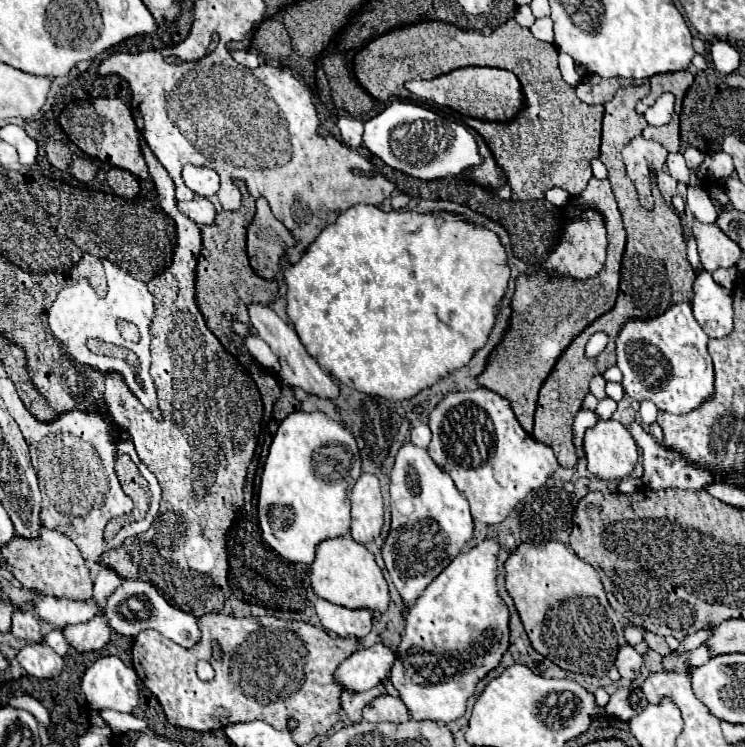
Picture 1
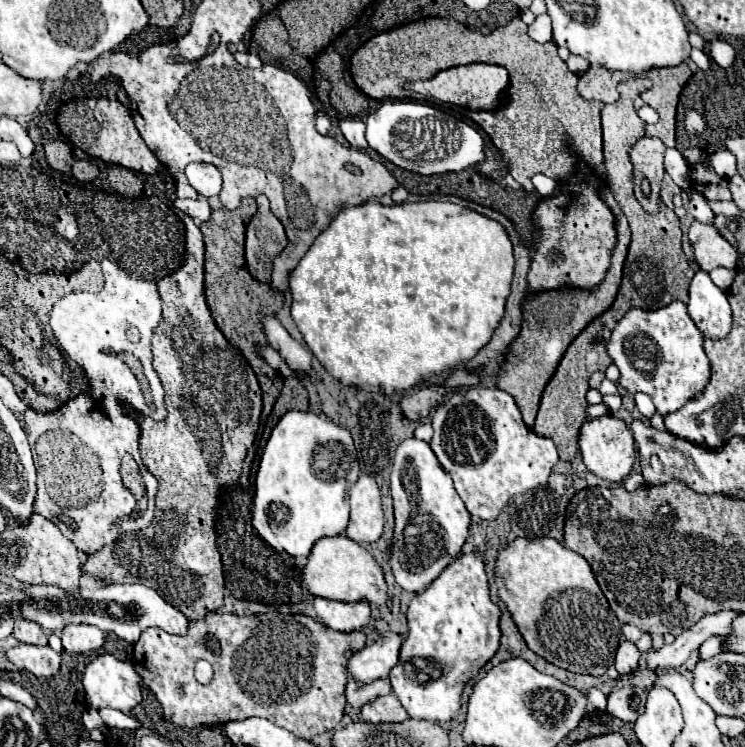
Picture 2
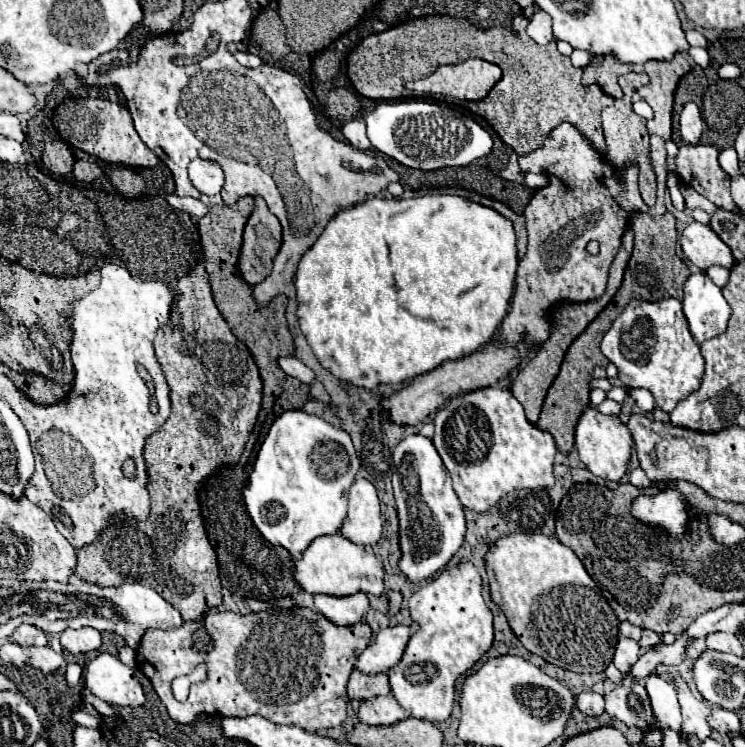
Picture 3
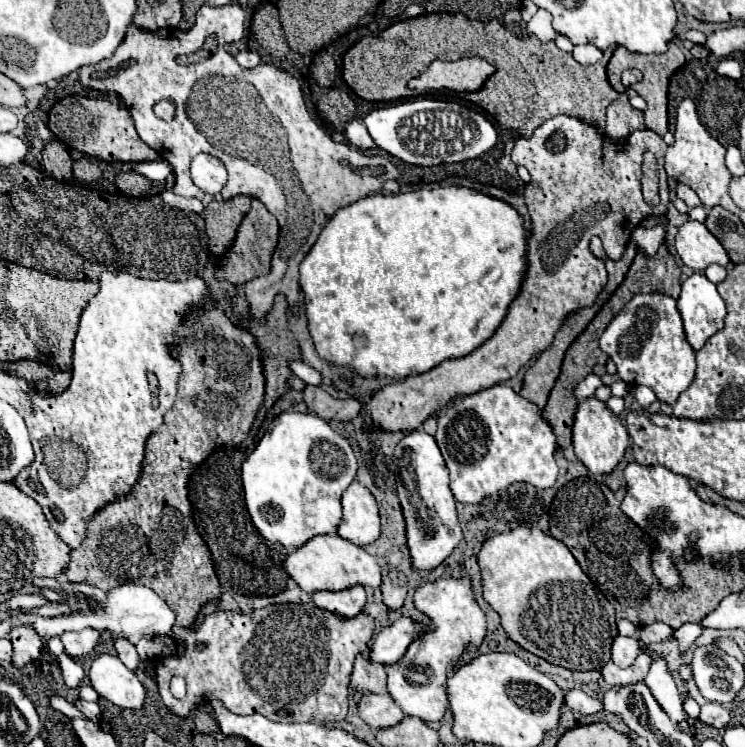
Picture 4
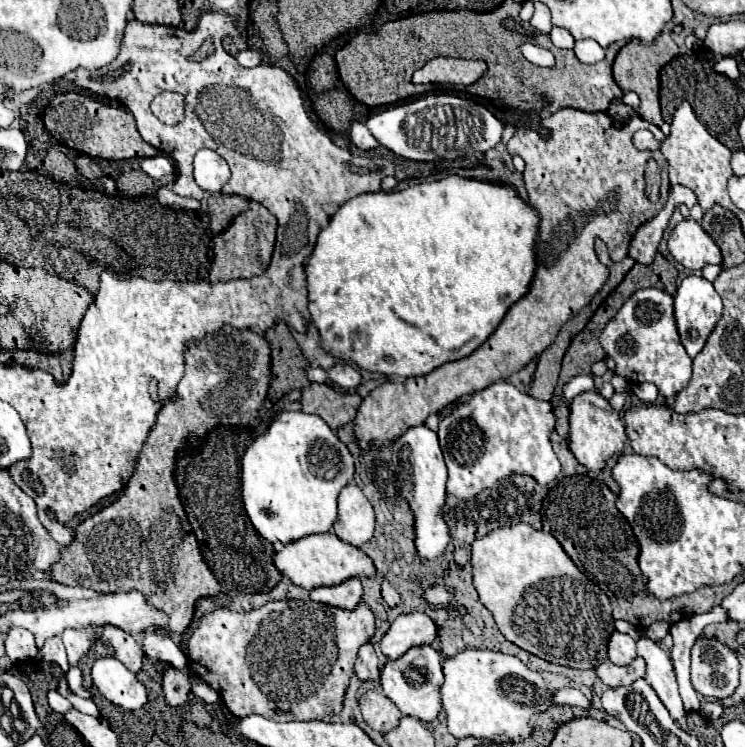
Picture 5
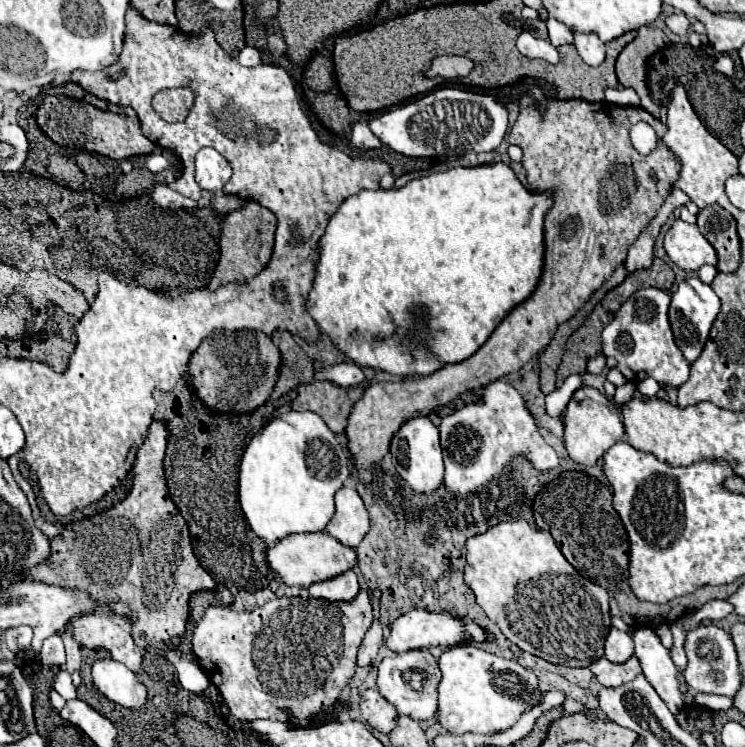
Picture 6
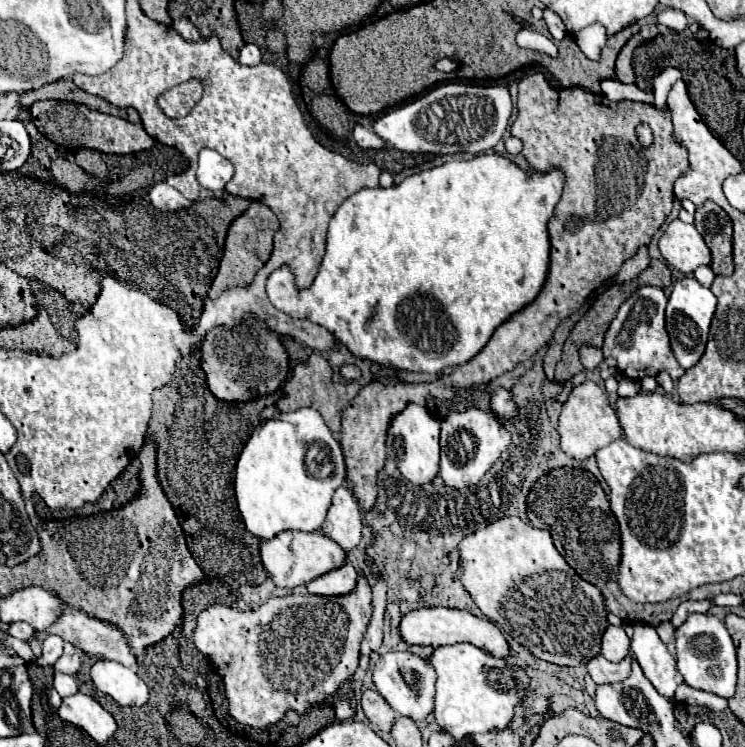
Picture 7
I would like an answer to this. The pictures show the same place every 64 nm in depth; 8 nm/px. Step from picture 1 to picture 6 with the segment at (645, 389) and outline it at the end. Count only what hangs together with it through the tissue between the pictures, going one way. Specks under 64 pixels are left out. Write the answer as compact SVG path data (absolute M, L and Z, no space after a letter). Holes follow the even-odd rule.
M640 288L622 304L614 320L602 332L604 356L614 356L618 362L616 368L634 384L644 378L654 378L664 388L664 384L680 386L688 380L690 366L674 344L674 336L668 324L668 304L668 292L660 288Z

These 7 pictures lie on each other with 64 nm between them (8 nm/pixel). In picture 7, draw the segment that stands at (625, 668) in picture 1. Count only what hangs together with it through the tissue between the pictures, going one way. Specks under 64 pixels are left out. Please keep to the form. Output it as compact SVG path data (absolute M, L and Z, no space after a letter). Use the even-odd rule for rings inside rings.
M608 626L602 634L602 656L610 662L620 662L630 654L630 638L624 628Z

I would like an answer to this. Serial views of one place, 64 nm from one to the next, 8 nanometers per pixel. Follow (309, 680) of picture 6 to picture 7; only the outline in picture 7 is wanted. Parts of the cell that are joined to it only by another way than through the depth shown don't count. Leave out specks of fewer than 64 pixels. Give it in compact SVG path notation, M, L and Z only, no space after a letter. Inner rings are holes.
M364 574L358 576L354 592L346 596L314 596L314 594L288 594L270 598L256 610L240 612L224 604L212 604L198 614L194 644L218 668L230 714L240 724L252 728L268 728L284 718L288 710L304 714L310 706L322 704L326 696L334 694L358 668L360 642L372 616L372 590Z

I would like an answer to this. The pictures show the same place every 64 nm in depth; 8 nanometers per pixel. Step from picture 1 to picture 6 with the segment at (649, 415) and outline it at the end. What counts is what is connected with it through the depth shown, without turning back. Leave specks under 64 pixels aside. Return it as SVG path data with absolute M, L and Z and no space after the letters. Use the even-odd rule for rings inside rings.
M646 378L646 380L642 380L642 382L638 382L638 392L642 394L642 396L648 396L648 398L652 398L652 396L656 396L658 394L658 390L660 390L660 384L656 382L656 380L650 380L650 378Z

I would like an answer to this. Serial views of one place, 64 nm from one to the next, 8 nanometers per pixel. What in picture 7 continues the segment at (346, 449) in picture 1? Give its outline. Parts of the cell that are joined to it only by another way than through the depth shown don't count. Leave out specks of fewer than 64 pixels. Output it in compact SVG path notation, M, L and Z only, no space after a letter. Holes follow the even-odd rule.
M300 408L294 412L278 414L250 434L242 452L234 464L234 500L250 534L268 540L282 530L318 530L326 518L330 498L338 486L342 486L346 476L344 458L340 454L340 444L334 440L332 432L324 424L322 416L314 408Z

